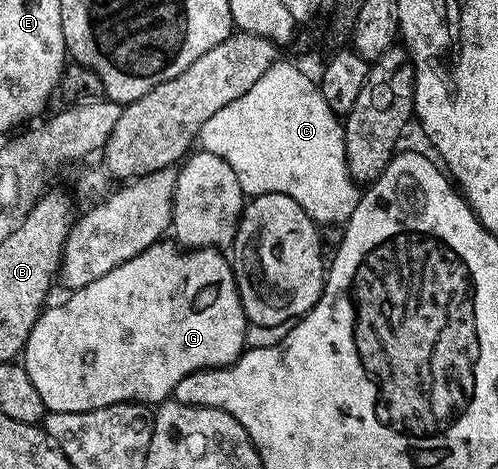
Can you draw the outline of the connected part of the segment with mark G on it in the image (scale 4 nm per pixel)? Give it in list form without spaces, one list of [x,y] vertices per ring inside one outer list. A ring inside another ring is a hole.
[[[157,242],[151,249],[138,254],[135,260],[122,262],[119,268],[110,270],[94,284],[73,291],[72,300],[60,304],[57,308],[45,307],[40,319],[32,328],[30,338],[26,342],[22,353],[23,368],[33,380],[38,394],[48,412],[85,412],[94,410],[102,404],[147,404],[159,406],[175,393],[176,382],[189,372],[198,372],[201,368],[212,365],[227,366],[242,352],[242,334],[249,326],[248,320],[242,314],[238,286],[234,283],[231,263],[226,259],[225,253],[220,250],[178,250],[175,243]]]

